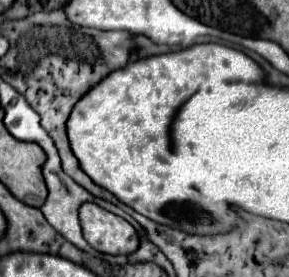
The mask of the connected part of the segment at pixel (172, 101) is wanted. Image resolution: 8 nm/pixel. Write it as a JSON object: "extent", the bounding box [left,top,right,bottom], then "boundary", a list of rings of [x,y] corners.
{"extent":[67,44,265,234],"boundary":[[[193,44],[185,50],[171,52],[171,54],[157,54],[149,56],[137,62],[129,62],[123,70],[115,70],[115,74],[107,74],[99,86],[93,86],[87,90],[83,98],[75,104],[75,110],[71,110],[71,118],[67,118],[67,138],[71,152],[79,160],[79,166],[83,166],[83,172],[101,188],[115,194],[123,204],[131,206],[139,214],[167,226],[181,226],[187,234],[221,234],[235,226],[235,212],[229,208],[229,204],[219,204],[211,208],[203,208],[207,216],[197,214],[195,198],[187,200],[181,194],[175,192],[169,180],[165,180],[165,158],[171,154],[169,150],[169,124],[179,110],[181,104],[189,100],[189,96],[195,94],[195,86],[199,86],[203,80],[227,80],[227,82],[263,82],[265,72],[259,68],[257,62],[253,62],[243,52],[221,46],[221,44]]]}

